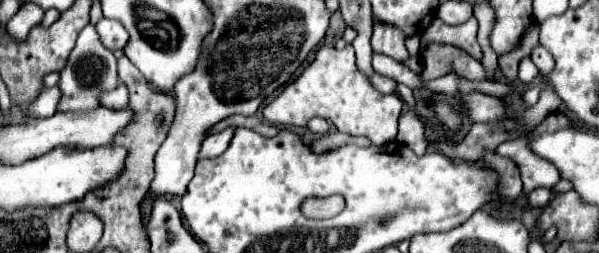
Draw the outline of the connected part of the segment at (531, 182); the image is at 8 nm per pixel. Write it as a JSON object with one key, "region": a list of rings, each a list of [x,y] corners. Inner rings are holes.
{"region":[[[504,141],[496,147],[494,151],[496,155],[500,157],[508,157],[512,159],[518,169],[520,169],[520,175],[522,175],[522,183],[524,183],[524,193],[528,195],[530,191],[538,189],[538,187],[552,187],[554,183],[560,181],[560,173],[556,171],[556,167],[534,155],[530,149],[528,149],[528,141]]]}

